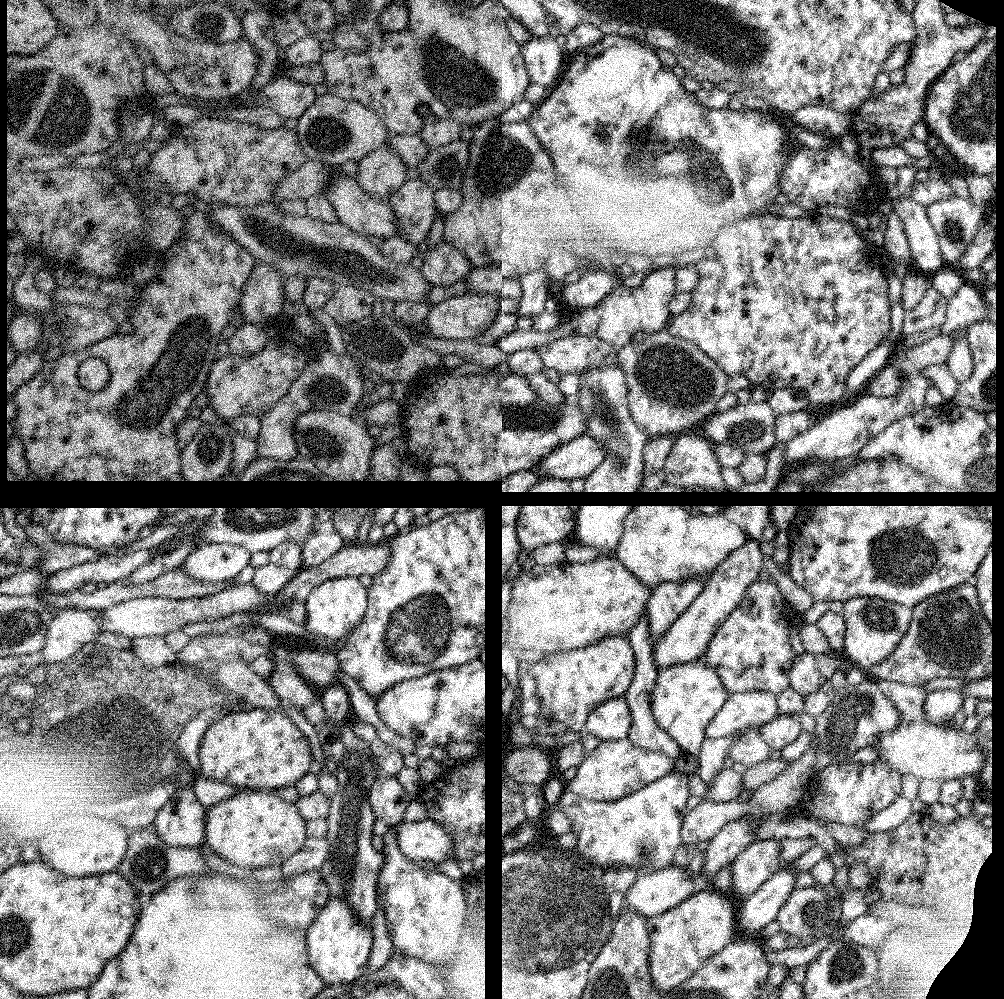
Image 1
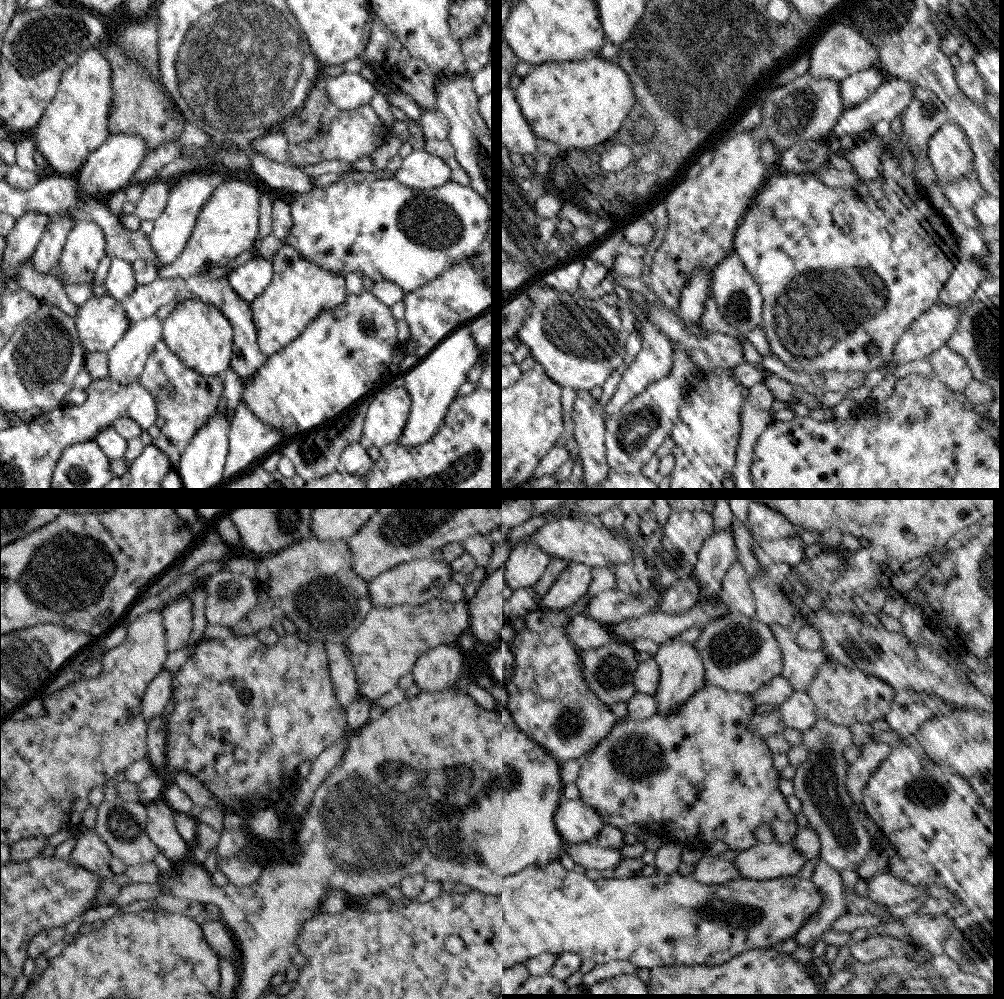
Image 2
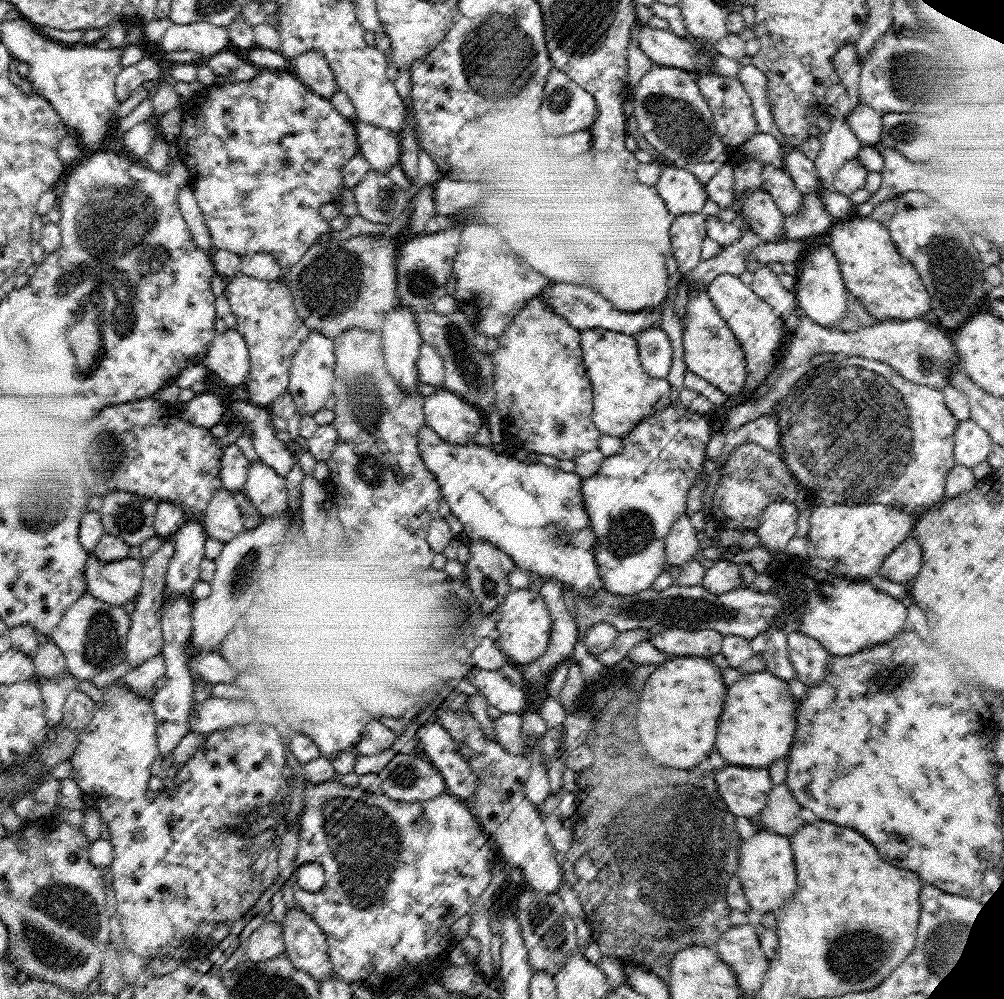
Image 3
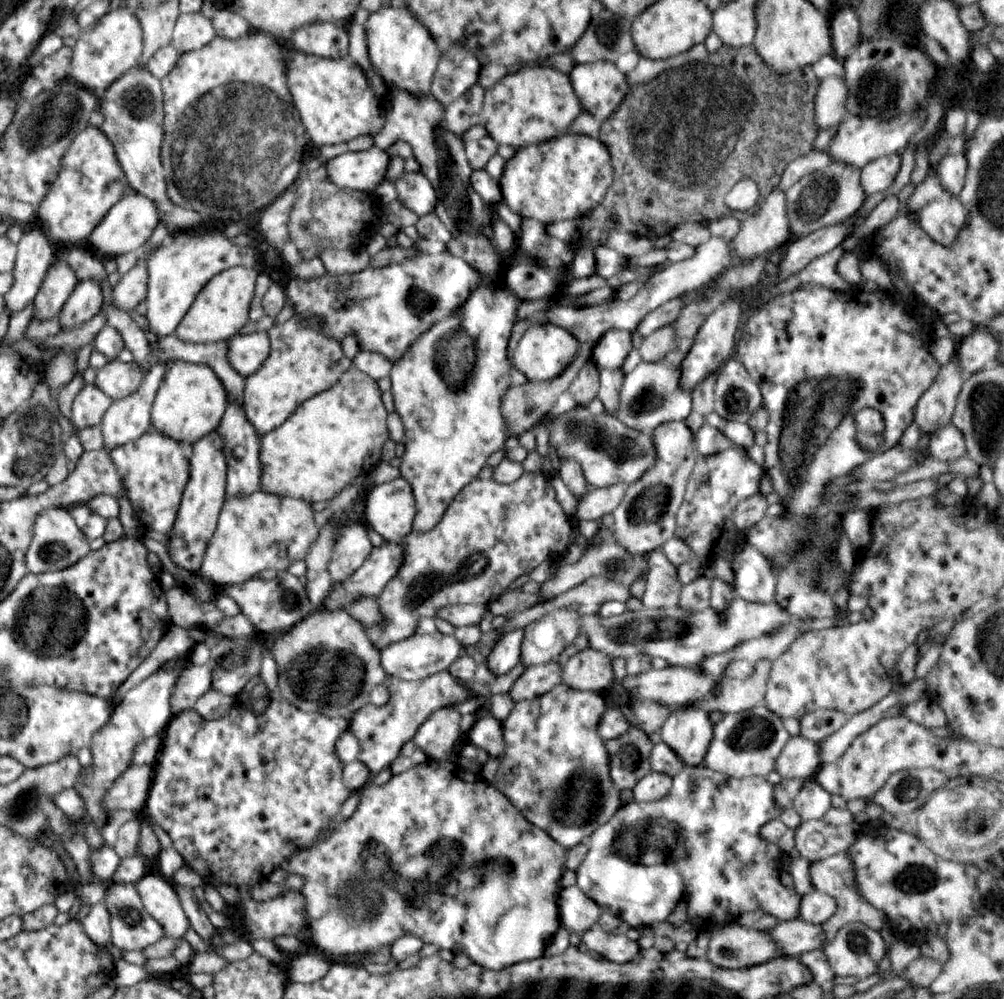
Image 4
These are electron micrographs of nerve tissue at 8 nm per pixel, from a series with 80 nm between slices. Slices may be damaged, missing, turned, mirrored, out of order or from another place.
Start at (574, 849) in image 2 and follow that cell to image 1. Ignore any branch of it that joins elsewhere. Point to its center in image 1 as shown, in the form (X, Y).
(523, 7)

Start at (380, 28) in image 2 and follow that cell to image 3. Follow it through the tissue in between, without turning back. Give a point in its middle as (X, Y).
(844, 615)

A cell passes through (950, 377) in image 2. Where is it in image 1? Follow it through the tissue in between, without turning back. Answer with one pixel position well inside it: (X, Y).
(25, 331)

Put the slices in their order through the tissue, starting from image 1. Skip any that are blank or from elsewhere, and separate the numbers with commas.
1, 4, 3, 2

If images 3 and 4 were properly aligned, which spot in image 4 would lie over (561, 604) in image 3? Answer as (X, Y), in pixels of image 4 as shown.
(515, 332)

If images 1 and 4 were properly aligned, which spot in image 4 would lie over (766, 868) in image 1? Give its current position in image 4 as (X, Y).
(45, 278)

